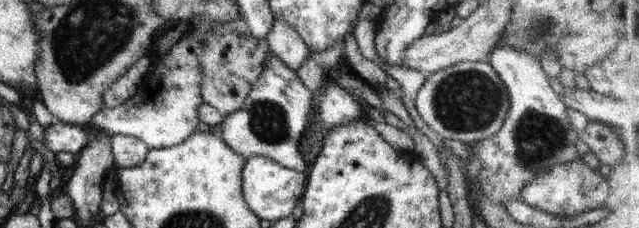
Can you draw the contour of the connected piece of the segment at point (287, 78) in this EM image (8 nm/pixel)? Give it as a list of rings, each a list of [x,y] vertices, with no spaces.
[[[275,54],[266,55],[266,64],[253,84],[243,107],[226,114],[221,123],[224,142],[244,160],[255,155],[279,163],[287,169],[307,171],[307,165],[299,150],[299,143],[309,115],[313,115],[313,92],[303,83],[294,69],[283,63]]]

